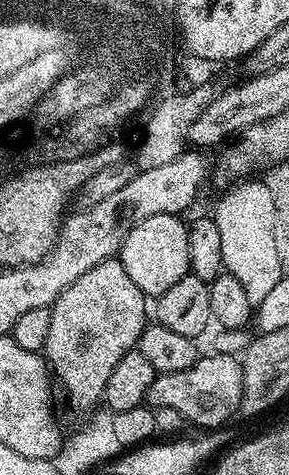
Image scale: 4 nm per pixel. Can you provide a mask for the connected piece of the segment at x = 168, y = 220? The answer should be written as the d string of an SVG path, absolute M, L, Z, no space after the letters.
M169 214L145 218L140 224L132 226L119 247L117 258L121 266L125 266L125 274L133 278L133 286L137 286L137 290L141 290L144 297L158 298L190 273L189 234L187 224L181 221L179 216Z

